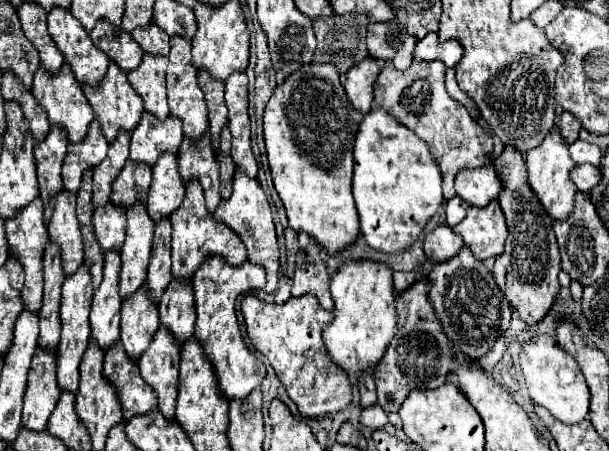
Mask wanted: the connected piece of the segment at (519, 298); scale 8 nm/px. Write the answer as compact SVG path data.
M506 146L496 162L504 166L504 182L508 182L508 186L504 186L504 194L498 198L508 224L508 242L504 254L496 256L492 274L512 308L516 308L520 318L532 326L548 314L560 294L560 252L552 234L552 220L544 214L544 210L540 210L540 202L536 202L532 190L528 190L522 154L512 150L512 146Z

